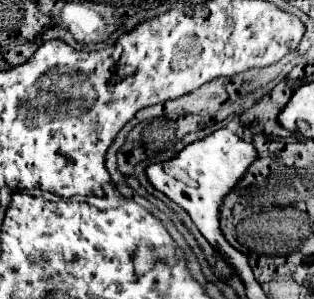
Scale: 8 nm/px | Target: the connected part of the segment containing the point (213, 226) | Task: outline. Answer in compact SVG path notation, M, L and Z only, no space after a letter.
M221 128L209 134L207 138L187 144L171 160L147 166L145 176L157 192L165 194L169 200L173 200L189 214L195 228L205 228L203 232L215 232L215 234L205 234L205 238L209 236L221 240L217 226L219 206L225 194L237 184L237 180L245 174L245 170L251 166L255 158L257 158L257 150L249 142L241 140L231 130Z

